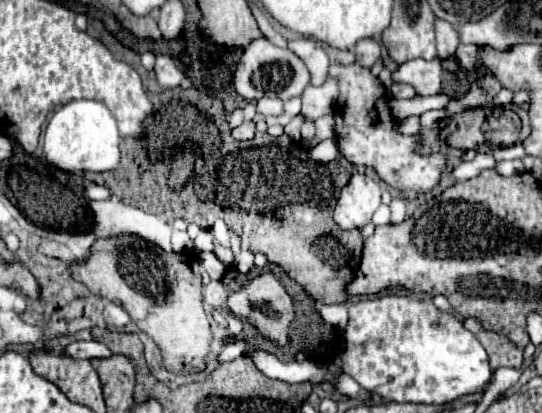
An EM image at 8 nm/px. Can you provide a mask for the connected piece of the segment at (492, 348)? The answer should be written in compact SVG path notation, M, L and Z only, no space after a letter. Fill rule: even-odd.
M467 318L465 320L465 328L469 332L473 332L475 338L483 344L483 348L489 354L493 370L499 368L499 366L511 366L511 368L521 368L523 366L523 350L519 350L505 336L499 336L495 332L485 330L479 324L479 320L475 320L475 318Z

